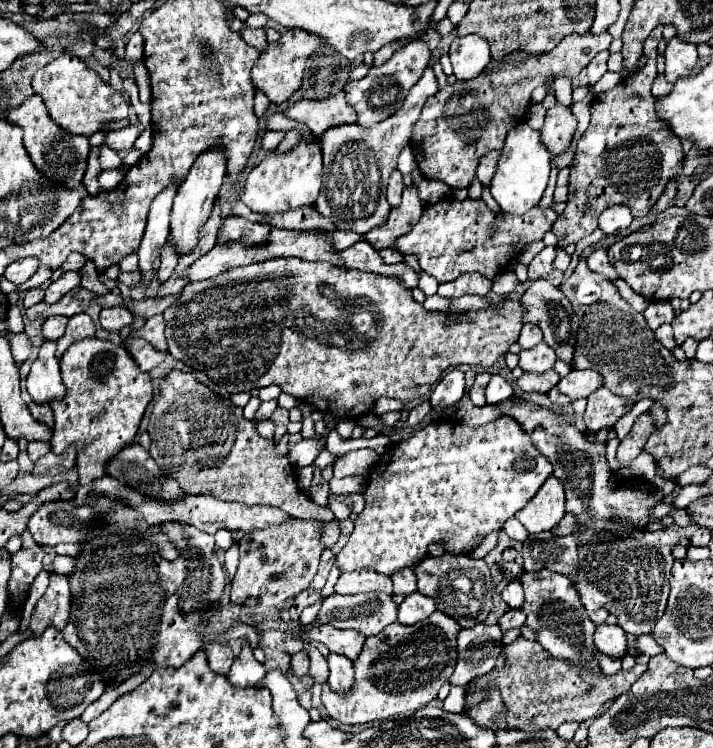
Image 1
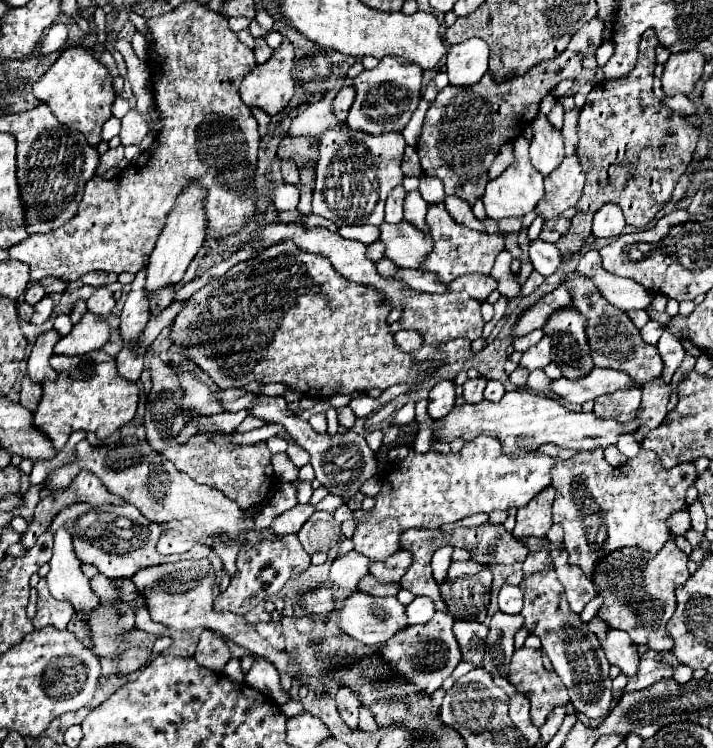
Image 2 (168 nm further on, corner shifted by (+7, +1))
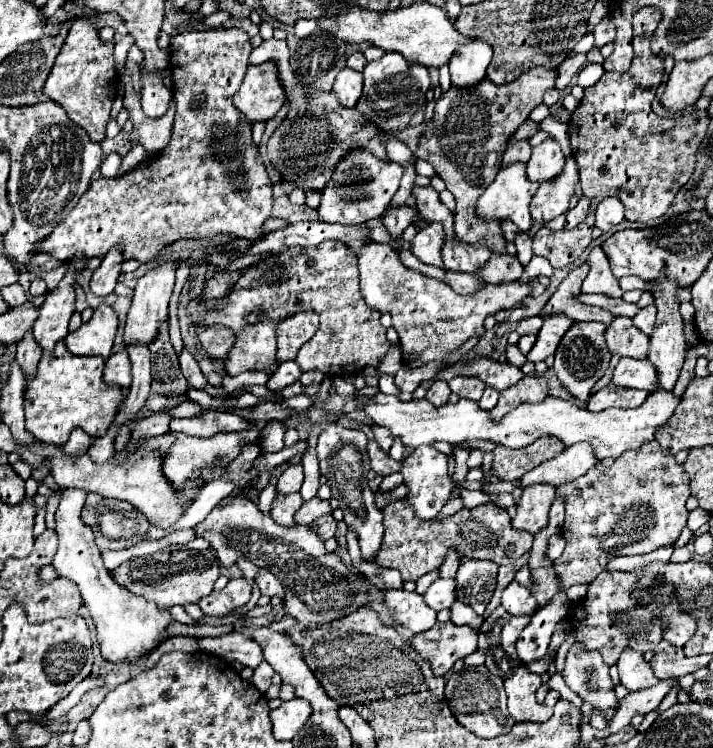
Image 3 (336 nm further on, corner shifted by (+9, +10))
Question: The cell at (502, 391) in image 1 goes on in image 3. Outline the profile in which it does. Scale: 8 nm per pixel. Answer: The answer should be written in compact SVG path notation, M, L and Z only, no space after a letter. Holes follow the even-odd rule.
M487 386L485 388L485 392L483 392L483 398L479 400L479 406L481 408L485 408L485 410L491 410L491 408L495 408L497 406L497 400L499 400L499 390L495 390L495 388L491 388L491 386Z

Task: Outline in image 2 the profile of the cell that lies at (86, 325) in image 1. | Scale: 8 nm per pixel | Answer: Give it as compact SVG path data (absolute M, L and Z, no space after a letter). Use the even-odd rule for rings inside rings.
M87 311L83 319L73 327L67 337L61 337L55 345L57 355L85 355L89 351L103 349L109 341L111 329L103 317Z

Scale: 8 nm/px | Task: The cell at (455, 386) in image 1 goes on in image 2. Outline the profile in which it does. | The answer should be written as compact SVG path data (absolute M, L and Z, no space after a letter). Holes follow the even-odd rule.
M439 381L429 393L429 415L431 419L445 417L455 407L455 387L453 381Z

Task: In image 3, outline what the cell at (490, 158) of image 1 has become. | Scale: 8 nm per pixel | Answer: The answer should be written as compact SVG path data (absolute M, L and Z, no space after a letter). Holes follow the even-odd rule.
M511 138L507 142L507 148L503 152L503 164L509 164L509 162L527 162L531 156L531 146L527 140L515 140Z

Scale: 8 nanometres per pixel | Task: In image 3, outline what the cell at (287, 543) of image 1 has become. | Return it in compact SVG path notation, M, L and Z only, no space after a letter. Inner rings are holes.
M233 578L223 590L213 590L209 596L199 600L199 608L207 616L225 616L231 610L249 602L255 582L247 578Z

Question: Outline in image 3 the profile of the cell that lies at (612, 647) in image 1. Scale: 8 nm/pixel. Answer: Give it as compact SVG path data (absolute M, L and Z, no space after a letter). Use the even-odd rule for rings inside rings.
M625 648L619 656L617 668L619 668L621 684L625 688L629 688L631 692L659 684L659 678L653 676L649 664L643 660L643 654L637 652L637 650Z

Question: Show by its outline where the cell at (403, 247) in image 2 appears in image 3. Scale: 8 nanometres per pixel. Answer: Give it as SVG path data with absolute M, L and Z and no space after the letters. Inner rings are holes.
M429 224L429 226L421 228L421 230L417 230L415 238L411 240L411 252L421 262L443 268L441 244L443 244L443 228L441 228L441 224Z

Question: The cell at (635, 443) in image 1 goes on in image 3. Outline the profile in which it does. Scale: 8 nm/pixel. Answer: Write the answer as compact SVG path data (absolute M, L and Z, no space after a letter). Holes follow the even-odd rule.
M657 280L657 290L653 292L655 306L657 306L657 322L651 334L651 350L649 350L647 360L657 370L655 390L671 390L675 386L683 360L685 360L685 352L687 352L687 344L683 338L683 318L679 314L679 302L675 300L675 288L677 284L673 284L671 280Z

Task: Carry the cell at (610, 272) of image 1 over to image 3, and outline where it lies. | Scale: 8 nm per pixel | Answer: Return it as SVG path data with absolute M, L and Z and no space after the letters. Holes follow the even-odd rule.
M599 246L589 252L587 264L589 264L589 274L583 280L581 292L587 292L587 294L595 292L595 294L611 296L611 298L619 298L623 294L621 288L619 288L617 278L609 270L607 256L605 256L605 252Z

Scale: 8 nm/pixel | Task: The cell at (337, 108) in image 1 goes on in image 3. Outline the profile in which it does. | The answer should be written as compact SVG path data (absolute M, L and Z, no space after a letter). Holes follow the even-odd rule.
M343 68L335 78L333 94L337 96L337 100L343 108L353 108L361 96L361 88L363 88L361 72L351 70L351 68Z

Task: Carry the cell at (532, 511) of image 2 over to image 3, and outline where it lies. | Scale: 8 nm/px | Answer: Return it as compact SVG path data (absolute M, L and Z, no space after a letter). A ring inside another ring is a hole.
M535 484L523 488L521 502L517 504L517 516L511 520L513 528L527 530L531 534L541 530L543 524L547 524L553 500L555 500L555 488L551 484Z

